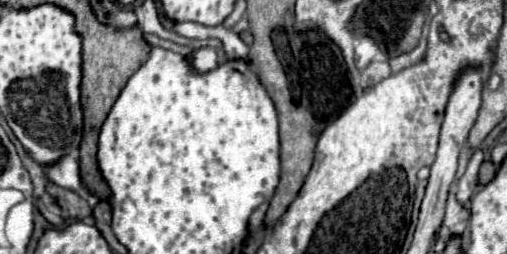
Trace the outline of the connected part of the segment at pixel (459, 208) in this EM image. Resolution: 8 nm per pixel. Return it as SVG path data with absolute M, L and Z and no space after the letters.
M452 186L450 192L448 192L448 202L446 202L444 226L448 226L450 232L454 232L454 234L460 236L460 234L464 232L464 228L468 226L468 220L470 220L470 212L468 212L462 204L458 204L458 200L456 200L456 190L454 190L454 186Z

